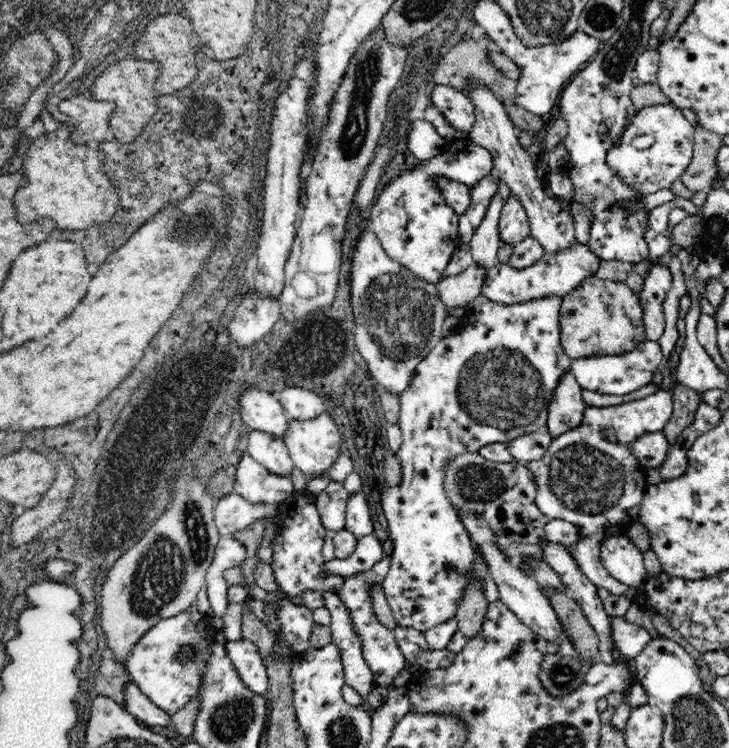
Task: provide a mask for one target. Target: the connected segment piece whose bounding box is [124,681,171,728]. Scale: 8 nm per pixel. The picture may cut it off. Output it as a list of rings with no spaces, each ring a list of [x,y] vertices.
[[[133,681],[124,684],[124,704],[126,710],[148,728],[171,725],[171,716],[156,706]]]

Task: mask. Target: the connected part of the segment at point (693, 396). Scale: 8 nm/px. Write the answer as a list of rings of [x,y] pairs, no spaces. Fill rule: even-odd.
[[[682,384],[670,385],[674,408],[671,420],[662,428],[668,443],[674,444],[678,436],[695,420],[695,412],[701,402],[700,395]]]

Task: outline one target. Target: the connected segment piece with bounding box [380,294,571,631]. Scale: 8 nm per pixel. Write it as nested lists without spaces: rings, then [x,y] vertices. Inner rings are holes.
[[[482,294],[472,299],[472,302],[466,306],[463,318],[460,319],[457,333],[449,337],[442,337],[436,343],[436,346],[430,350],[426,358],[416,366],[415,374],[412,376],[408,389],[399,396],[400,411],[397,424],[402,432],[403,444],[396,455],[402,467],[402,478],[400,484],[395,487],[384,488],[380,494],[382,511],[384,511],[384,517],[388,521],[388,532],[394,545],[389,571],[381,585],[398,626],[427,631],[442,624],[442,622],[446,622],[446,620],[450,620],[450,618],[455,618],[459,602],[462,600],[464,592],[466,592],[464,588],[472,582],[472,577],[468,575],[466,570],[472,566],[474,558],[476,558],[476,548],[464,523],[460,521],[457,510],[452,507],[446,491],[443,490],[444,468],[452,458],[456,458],[460,454],[478,453],[488,444],[512,442],[512,440],[524,436],[524,434],[532,434],[540,428],[547,427],[548,406],[552,394],[560,380],[571,371],[571,360],[565,354],[560,340],[561,302],[560,296],[552,295],[516,304],[500,304]]]

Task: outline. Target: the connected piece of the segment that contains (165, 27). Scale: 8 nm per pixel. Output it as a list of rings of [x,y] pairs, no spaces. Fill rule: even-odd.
[[[167,13],[153,19],[143,32],[143,37],[135,44],[133,58],[156,61],[161,65],[154,89],[159,95],[172,94],[176,90],[187,88],[188,84],[196,78],[198,66],[196,66],[196,58],[192,52],[192,36],[194,32],[190,19],[180,14]]]

